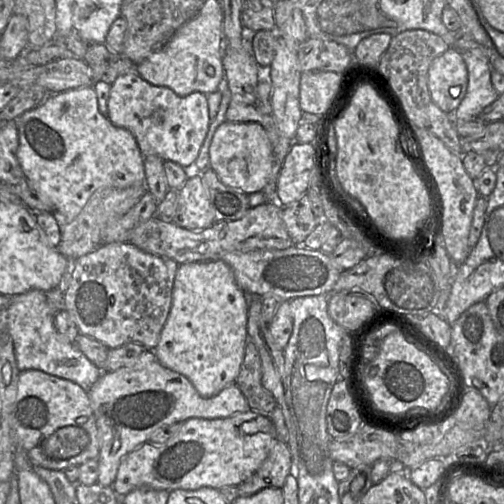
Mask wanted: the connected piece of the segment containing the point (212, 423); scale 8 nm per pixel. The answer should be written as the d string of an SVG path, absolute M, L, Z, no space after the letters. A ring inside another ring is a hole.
M250 410L226 418L190 418L166 443L145 443L127 454L119 466L113 490L119 497L138 488L154 490L221 489L238 486L260 468L277 440L271 413Z

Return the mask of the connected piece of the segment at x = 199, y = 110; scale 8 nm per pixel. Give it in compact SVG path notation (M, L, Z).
M138 73L116 78L111 84L107 107L108 119L134 135L144 157L156 155L183 167L196 161L212 120L207 94L193 92L180 96L168 87L149 83Z

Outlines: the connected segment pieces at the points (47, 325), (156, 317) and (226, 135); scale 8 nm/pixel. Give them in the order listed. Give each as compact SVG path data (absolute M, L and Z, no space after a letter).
M33 289L10 297L7 310L7 329L13 339L16 364L20 372L39 370L69 380L88 391L102 375L74 343L59 334L54 324L54 311L46 301L46 292Z
M131 242L102 245L71 264L71 279L65 291L65 308L76 323L79 333L105 345L109 350L128 343L140 343L154 350L169 315L175 275L179 268L175 260L149 254Z
M224 122L216 130L209 148L210 168L227 186L247 194L262 191L268 184L275 163L273 145L258 123Z

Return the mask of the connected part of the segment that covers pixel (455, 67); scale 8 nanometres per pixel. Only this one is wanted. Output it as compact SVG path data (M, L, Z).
M449 48L431 63L428 87L432 100L444 112L453 114L464 99L468 86L468 71L462 54Z

